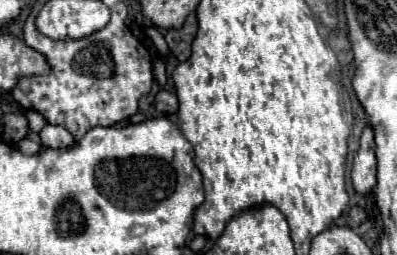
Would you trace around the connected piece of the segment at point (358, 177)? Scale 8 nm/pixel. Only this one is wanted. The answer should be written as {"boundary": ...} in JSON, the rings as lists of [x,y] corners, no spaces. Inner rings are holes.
{"boundary":[[[371,124],[363,128],[361,148],[353,160],[351,180],[357,192],[367,194],[377,182],[377,160],[375,160],[375,130]]]}

